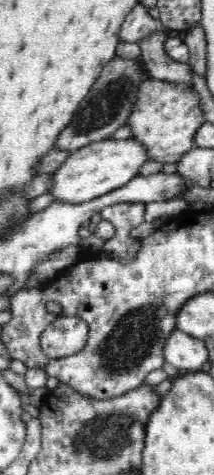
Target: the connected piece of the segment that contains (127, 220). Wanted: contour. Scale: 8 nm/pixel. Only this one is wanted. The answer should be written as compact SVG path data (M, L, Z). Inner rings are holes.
M120 203L101 210L103 220L111 222L116 229L115 238L127 238L131 230L144 222L145 203Z

